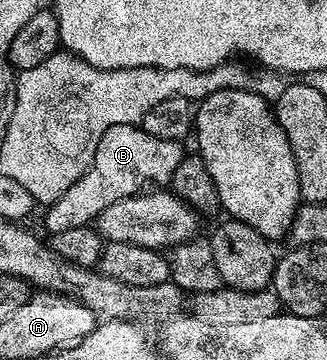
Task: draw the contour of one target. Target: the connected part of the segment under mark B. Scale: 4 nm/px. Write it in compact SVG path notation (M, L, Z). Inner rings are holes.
M119 124L110 126L94 150L94 162L82 174L82 178L71 181L65 187L62 198L47 205L44 224L49 233L62 230L74 230L74 226L89 227L106 206L122 202L137 192L145 191L149 186L168 186L172 183L174 170L178 162L186 155L185 145L179 140L154 138L143 126Z

